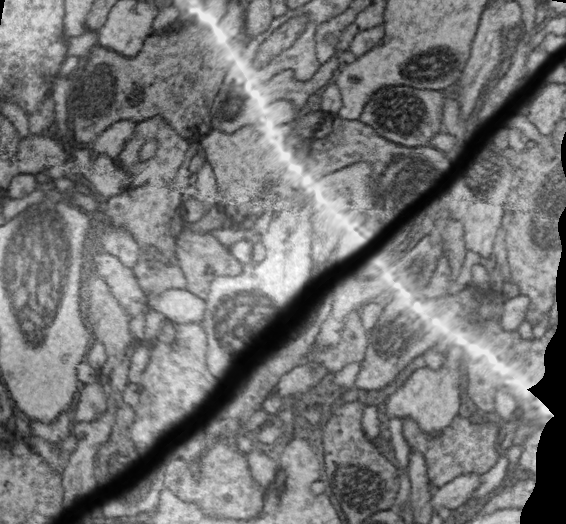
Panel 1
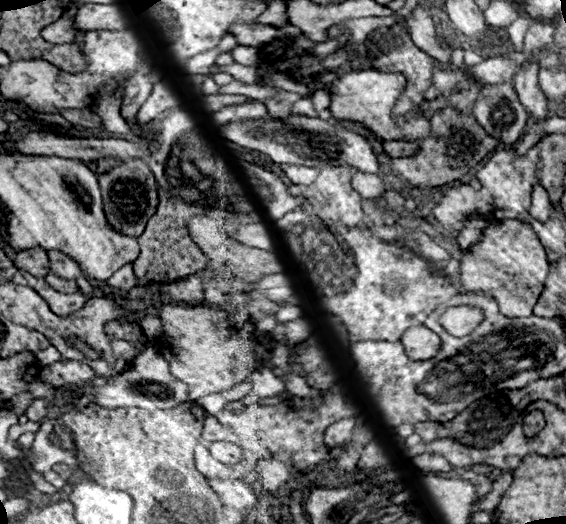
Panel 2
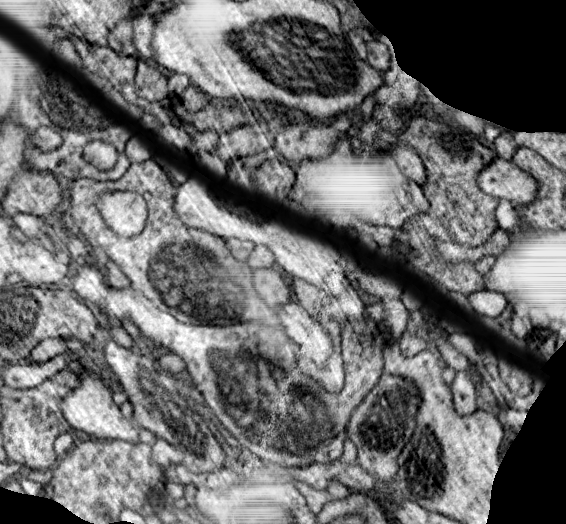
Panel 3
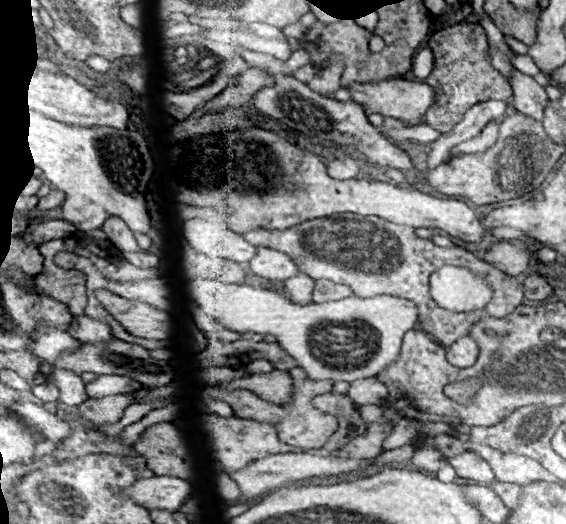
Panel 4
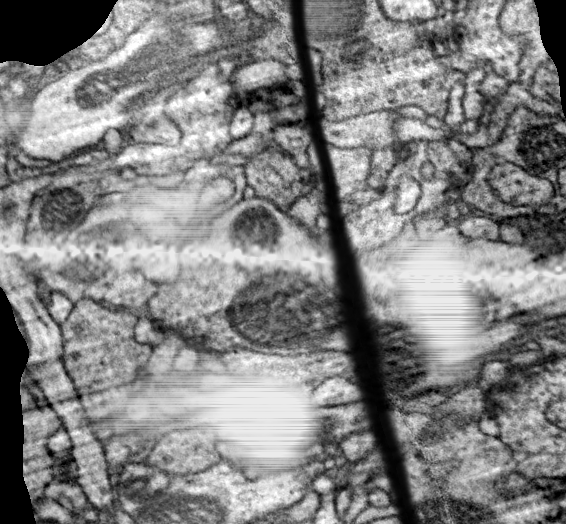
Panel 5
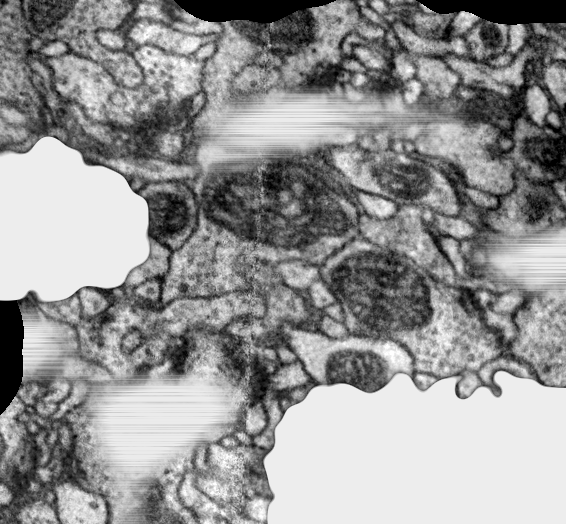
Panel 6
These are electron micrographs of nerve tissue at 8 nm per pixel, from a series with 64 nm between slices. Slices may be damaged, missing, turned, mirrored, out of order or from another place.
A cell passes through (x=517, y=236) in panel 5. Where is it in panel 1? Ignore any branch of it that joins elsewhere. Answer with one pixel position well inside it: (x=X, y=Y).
(x=372, y=16)

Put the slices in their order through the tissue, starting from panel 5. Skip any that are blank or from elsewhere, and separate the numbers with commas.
5, 6, 2, 1, 3, 4

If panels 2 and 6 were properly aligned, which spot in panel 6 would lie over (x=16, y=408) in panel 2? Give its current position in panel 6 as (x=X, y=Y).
(x=25, y=395)

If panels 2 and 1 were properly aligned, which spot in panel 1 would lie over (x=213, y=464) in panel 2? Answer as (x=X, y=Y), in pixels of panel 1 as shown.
(x=139, y=136)

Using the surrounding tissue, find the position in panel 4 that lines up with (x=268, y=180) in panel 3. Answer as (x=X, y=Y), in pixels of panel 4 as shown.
(x=307, y=426)

